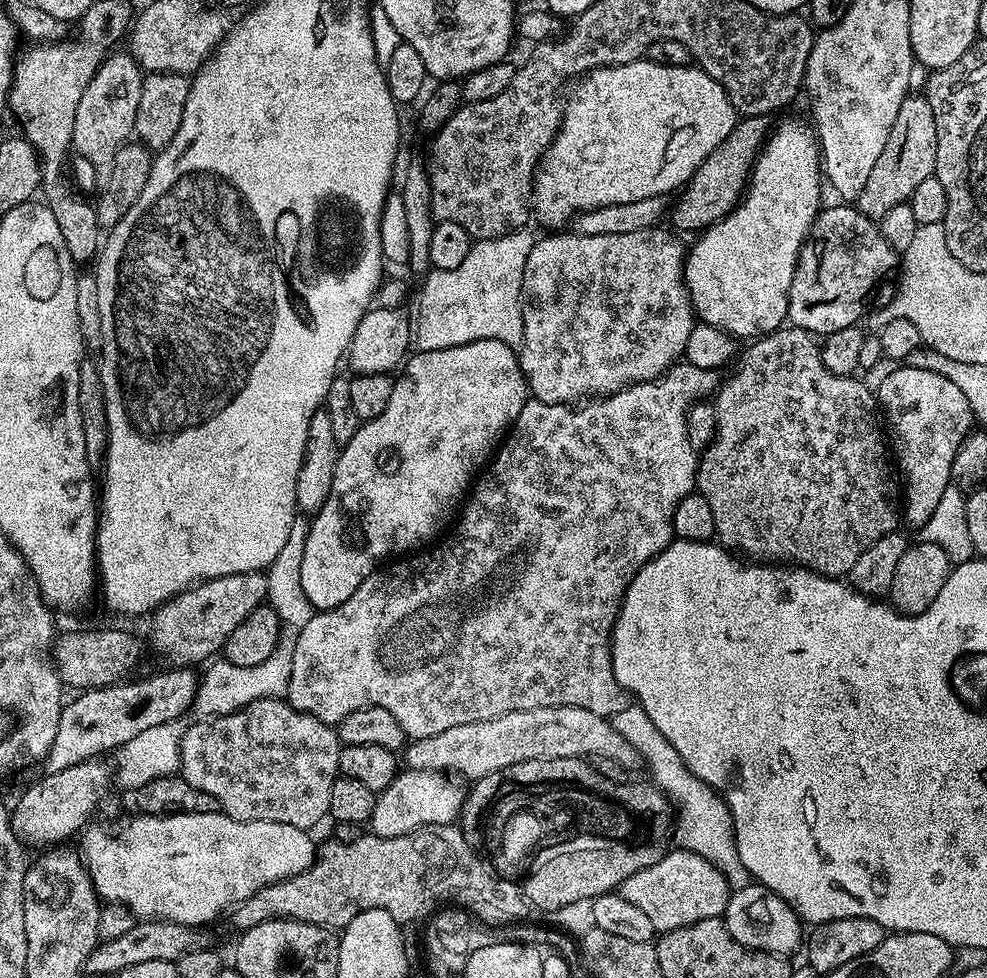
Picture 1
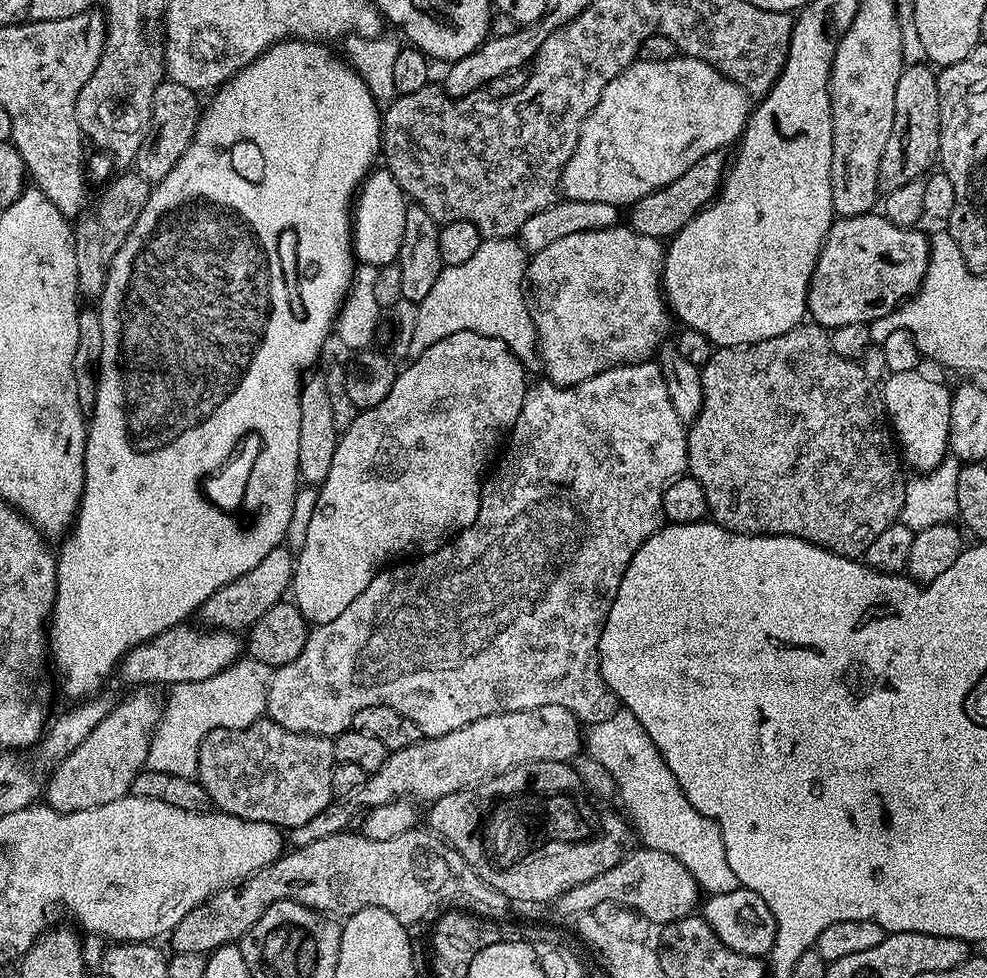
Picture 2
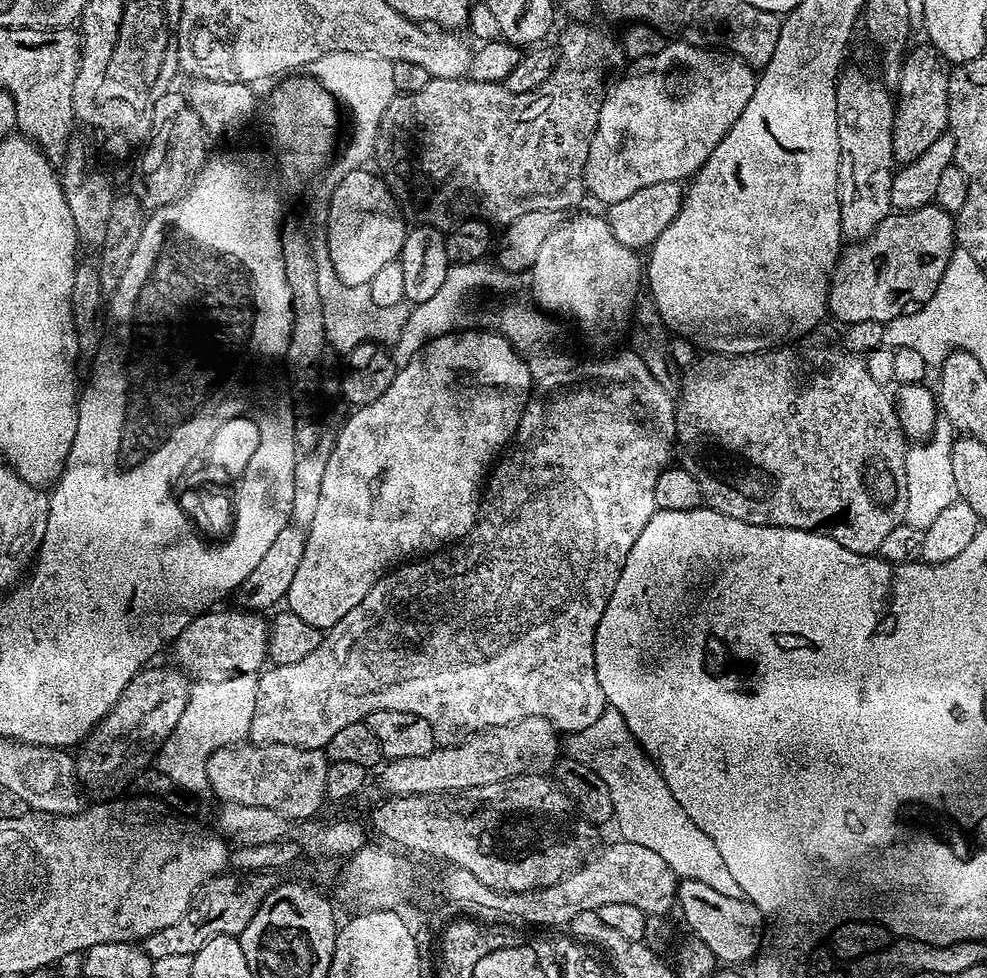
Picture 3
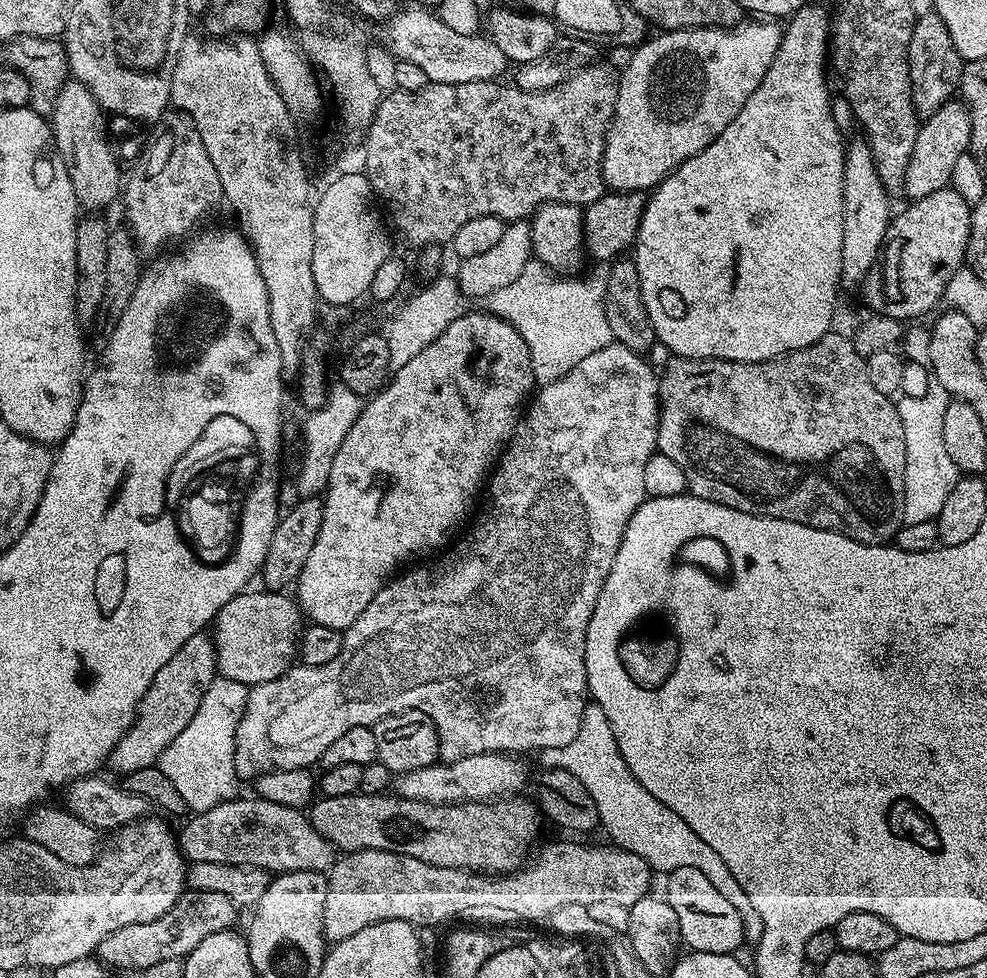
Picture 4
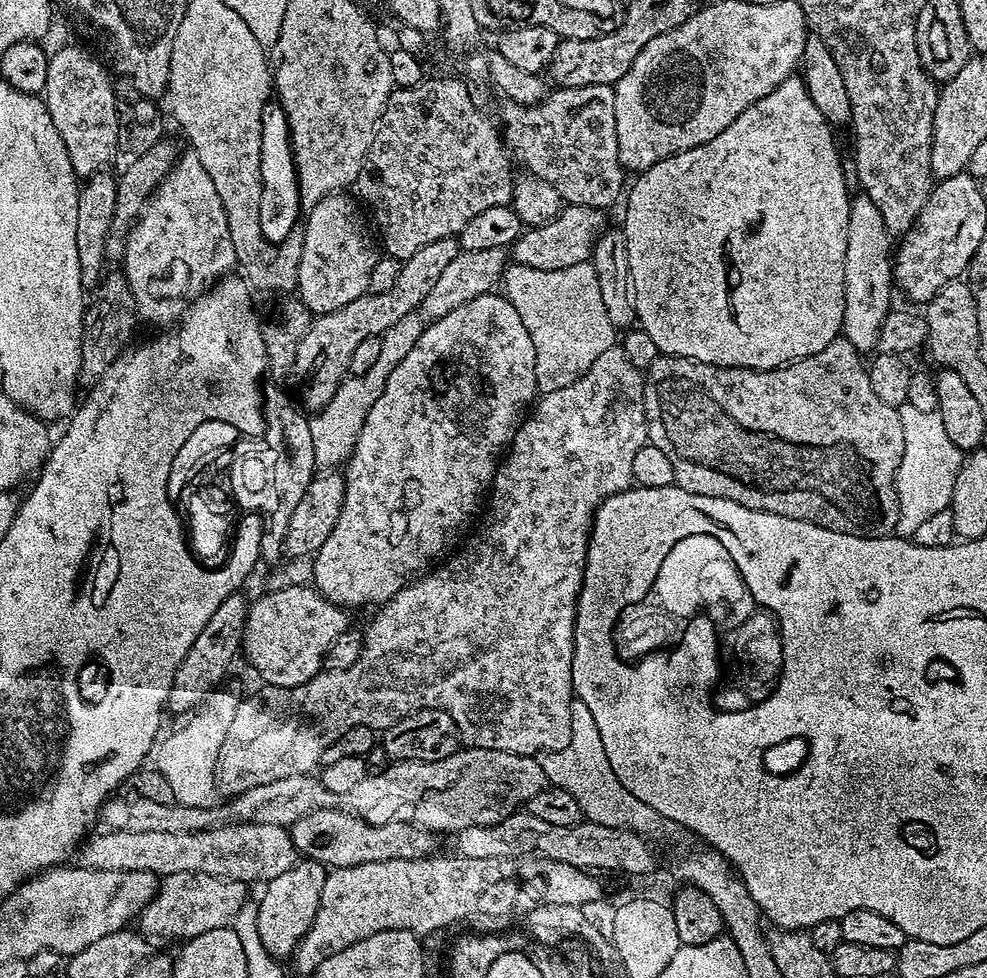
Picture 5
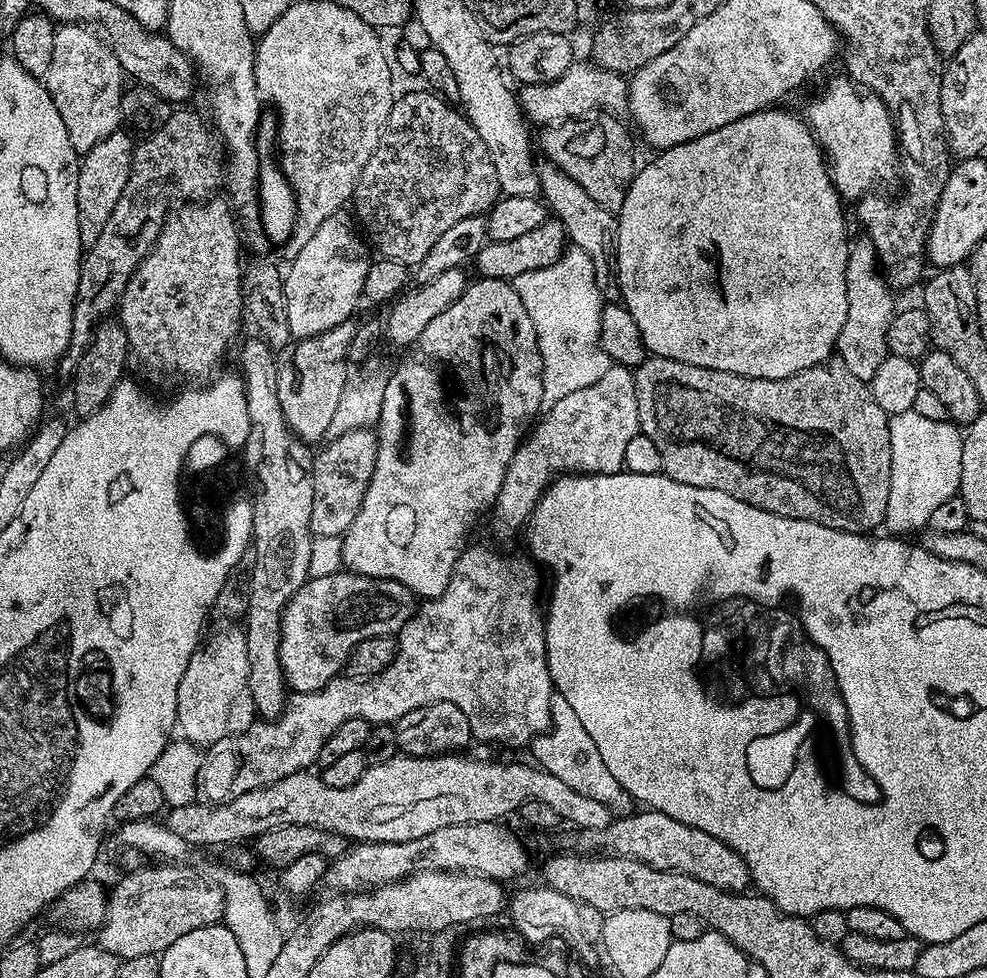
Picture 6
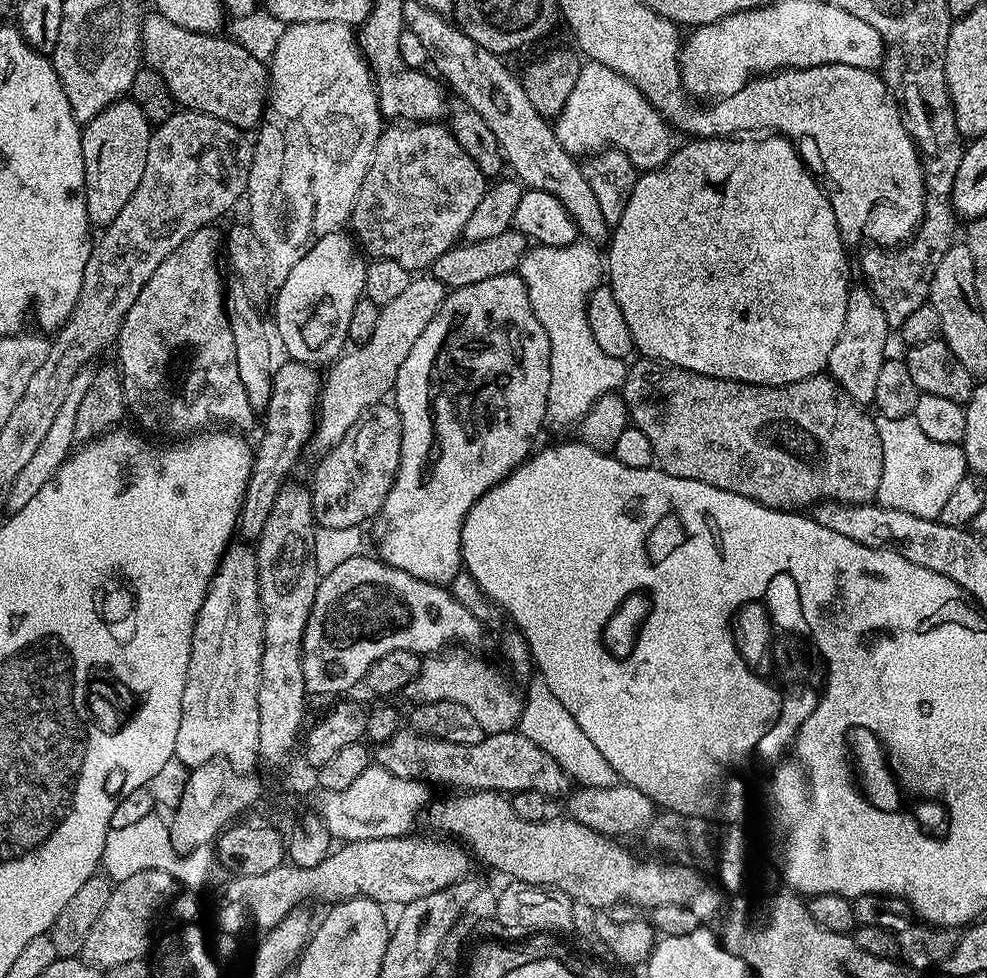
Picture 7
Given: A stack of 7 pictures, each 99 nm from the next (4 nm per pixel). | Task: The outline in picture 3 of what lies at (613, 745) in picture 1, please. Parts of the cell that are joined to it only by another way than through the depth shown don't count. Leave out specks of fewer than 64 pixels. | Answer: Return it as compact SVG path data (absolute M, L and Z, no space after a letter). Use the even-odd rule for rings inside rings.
M522 718L513 724L473 732L459 744L438 746L430 754L422 754L422 758L387 761L379 769L378 783L388 796L433 796L439 792L464 794L527 772L551 773L561 756L562 740L550 721L546 718Z

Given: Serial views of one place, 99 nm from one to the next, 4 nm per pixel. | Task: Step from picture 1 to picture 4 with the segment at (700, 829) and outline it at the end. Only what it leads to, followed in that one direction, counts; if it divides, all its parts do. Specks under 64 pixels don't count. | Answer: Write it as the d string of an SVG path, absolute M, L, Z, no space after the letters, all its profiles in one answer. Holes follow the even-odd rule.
M595 702L585 704L582 726L578 726L574 739L566 742L566 746L543 749L538 759L544 768L557 768L574 774L574 778L590 790L590 798L594 798L594 806L598 806L599 827L602 832L604 828L615 847L638 854L638 858L645 860L657 873L667 874L678 870L678 866L694 866L694 870L702 870L702 874L714 882L718 894L738 910L744 920L745 941L755 942L762 938L762 918L758 918L758 910L754 910L750 898L746 898L746 890L742 890L730 870L726 870L726 862L722 862L722 858L718 858L718 854L714 854L714 850L710 850L710 846L706 846L706 842L702 842L702 838L698 838L698 834L694 834L694 830L690 830L674 810L670 810L670 806L662 806L662 802L658 802L658 798L654 798L654 794L650 794L646 786L630 774L602 706Z

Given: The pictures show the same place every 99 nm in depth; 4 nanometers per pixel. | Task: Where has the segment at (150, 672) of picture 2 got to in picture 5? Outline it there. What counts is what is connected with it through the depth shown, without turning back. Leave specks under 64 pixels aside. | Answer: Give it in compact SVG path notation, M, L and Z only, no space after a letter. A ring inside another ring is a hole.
M284 584L279 587L247 605L242 656L264 679L261 681L265 685L293 688L302 686L325 667L324 655L343 632L349 631L349 613L307 584Z

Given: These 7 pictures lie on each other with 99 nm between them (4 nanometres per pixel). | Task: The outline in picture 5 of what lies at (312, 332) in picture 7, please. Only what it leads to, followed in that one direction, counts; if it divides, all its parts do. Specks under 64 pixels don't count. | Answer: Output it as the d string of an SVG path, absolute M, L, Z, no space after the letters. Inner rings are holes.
M347 191L332 192L322 198L318 206L307 209L302 224L304 241L296 287L299 299L313 314L338 310L367 292L370 270L374 270L374 262L378 258L378 244L373 229L361 205L348 195Z

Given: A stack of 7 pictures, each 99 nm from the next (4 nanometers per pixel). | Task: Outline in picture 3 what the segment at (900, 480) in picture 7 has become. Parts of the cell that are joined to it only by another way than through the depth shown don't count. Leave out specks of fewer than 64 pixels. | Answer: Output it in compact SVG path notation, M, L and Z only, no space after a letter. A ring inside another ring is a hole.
M937 419L931 436L923 442L911 445L906 454L906 514L904 523L926 529L946 506L957 500L954 469L950 462L950 450L954 439L952 422Z

